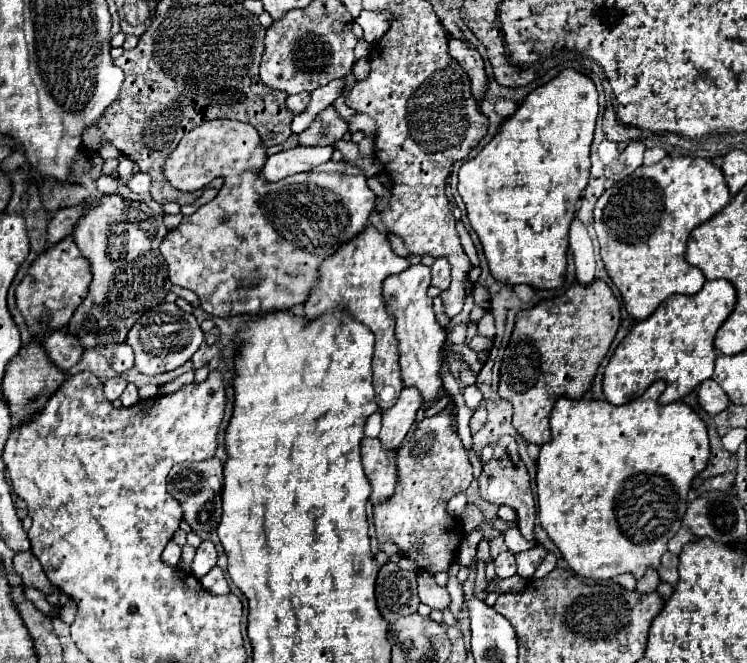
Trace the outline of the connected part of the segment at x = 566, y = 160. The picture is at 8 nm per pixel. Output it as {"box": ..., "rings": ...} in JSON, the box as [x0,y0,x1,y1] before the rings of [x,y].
{"box":[458,70,598,290],"rings":[[[564,70],[546,86],[536,88],[498,130],[482,152],[460,166],[458,194],[462,196],[468,220],[480,238],[492,276],[508,286],[526,284],[554,290],[564,284],[568,228],[574,220],[576,200],[590,176],[590,144],[598,116],[598,92],[588,76]]]}

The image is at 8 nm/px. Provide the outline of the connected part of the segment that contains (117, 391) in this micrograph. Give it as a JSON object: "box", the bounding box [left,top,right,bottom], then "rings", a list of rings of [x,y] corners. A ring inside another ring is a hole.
{"box":[104,376,126,402],"rings":[[[116,376],[116,378],[110,378],[108,382],[104,382],[104,394],[106,394],[106,398],[112,402],[112,400],[116,400],[116,398],[120,398],[122,396],[122,392],[126,390],[126,380],[122,378],[122,376]]]}

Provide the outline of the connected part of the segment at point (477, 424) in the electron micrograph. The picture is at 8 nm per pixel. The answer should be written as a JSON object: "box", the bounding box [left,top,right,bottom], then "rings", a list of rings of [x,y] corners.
{"box":[470,405,487,434],"rings":[[[480,405],[472,415],[472,418],[470,420],[470,430],[471,433],[474,434],[480,430],[480,428],[484,425],[484,423],[487,420],[487,410],[485,408],[485,405]]]}

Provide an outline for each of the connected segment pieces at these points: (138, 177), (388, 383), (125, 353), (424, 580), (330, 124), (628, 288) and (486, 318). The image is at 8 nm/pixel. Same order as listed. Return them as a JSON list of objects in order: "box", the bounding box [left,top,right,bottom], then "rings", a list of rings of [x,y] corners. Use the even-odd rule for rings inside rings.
[{"box":[126,172,150,194],"rings":[[[138,172],[138,174],[134,174],[134,176],[128,180],[126,186],[128,186],[134,194],[146,194],[146,192],[150,192],[150,176],[144,174],[144,172]]]},{"box":[304,224,410,410],"rings":[[[368,224],[366,230],[362,230],[352,242],[346,242],[336,254],[326,258],[320,264],[318,270],[318,284],[312,288],[312,294],[308,296],[304,304],[304,312],[308,318],[318,318],[326,310],[336,308],[336,306],[346,306],[352,314],[354,320],[366,324],[374,336],[376,336],[376,348],[374,348],[374,388],[376,388],[376,402],[380,410],[388,410],[396,404],[398,394],[402,390],[402,378],[398,370],[398,342],[394,336],[394,322],[392,314],[386,312],[386,300],[382,294],[382,284],[388,276],[400,274],[410,266],[408,258],[402,258],[392,252],[392,246],[386,238],[386,234],[378,232],[376,226]],[[386,388],[394,390],[392,400],[382,400],[382,392]]]},{"box":[112,344,134,374],"rings":[[[122,344],[116,352],[114,352],[114,362],[112,362],[112,368],[114,372],[118,374],[124,374],[126,370],[130,370],[134,366],[134,352],[128,344]]]},{"box":[418,570,450,610],"rings":[[[422,570],[418,574],[418,596],[422,604],[428,604],[432,610],[450,610],[450,594],[446,588],[434,582],[434,576]]]},{"box":[298,106,348,146],"rings":[[[328,106],[314,118],[314,122],[298,138],[302,146],[326,146],[340,140],[346,132],[348,124],[340,118],[334,106]]]},{"box":[594,156,730,320],"rings":[[[666,156],[658,164],[640,166],[598,198],[594,206],[594,228],[602,248],[602,262],[610,280],[620,290],[624,308],[632,318],[646,320],[666,298],[674,294],[692,296],[702,290],[706,282],[702,270],[690,266],[684,260],[686,240],[694,228],[716,216],[728,202],[730,192],[722,170],[710,160],[690,156]]]},{"box":[478,310,496,338],"rings":[[[486,310],[486,314],[484,314],[482,320],[478,322],[478,334],[486,336],[486,338],[494,338],[496,326],[494,326],[494,316],[492,316],[490,310]]]}]

